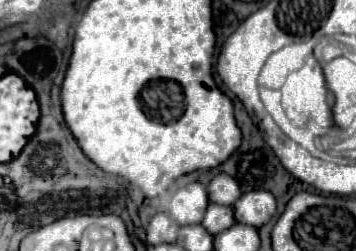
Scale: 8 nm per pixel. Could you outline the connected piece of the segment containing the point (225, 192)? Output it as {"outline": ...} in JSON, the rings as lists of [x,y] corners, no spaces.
{"outline":[[[223,172],[211,180],[207,190],[209,190],[209,200],[223,206],[231,206],[241,196],[239,184],[229,174],[223,174]]]}

